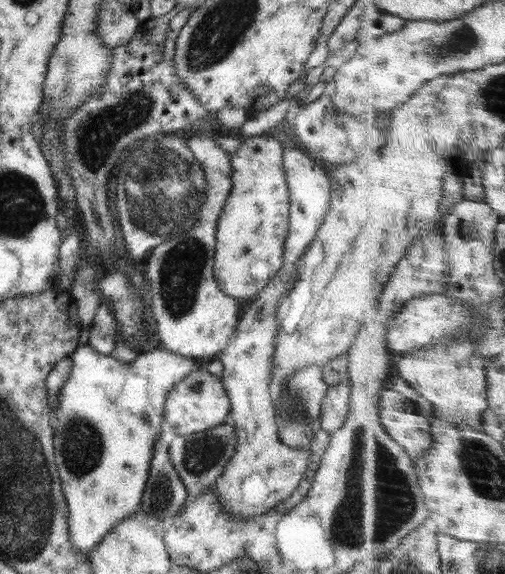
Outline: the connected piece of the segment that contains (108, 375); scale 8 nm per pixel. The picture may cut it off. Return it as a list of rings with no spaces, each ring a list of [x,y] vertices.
[[[89,345],[76,349],[69,357],[72,371],[68,381],[58,394],[56,431],[53,433],[55,465],[59,473],[61,488],[68,506],[69,540],[77,551],[88,556],[93,549],[123,519],[140,510],[141,497],[150,471],[153,447],[160,439],[160,423],[165,418],[164,404],[167,393],[191,371],[199,368],[196,359],[172,353],[160,347],[141,350],[130,363],[130,401],[122,399],[122,411],[116,407],[116,397],[124,387],[126,363],[111,355],[98,353]]]

